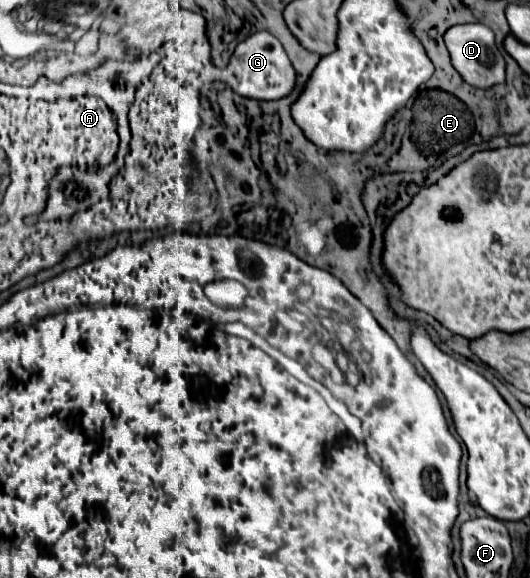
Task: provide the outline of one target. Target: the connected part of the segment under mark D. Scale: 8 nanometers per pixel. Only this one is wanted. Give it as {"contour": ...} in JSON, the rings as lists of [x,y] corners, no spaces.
{"contour":[[[455,24],[445,36],[445,46],[451,54],[451,62],[461,78],[475,88],[493,88],[496,84],[505,82],[505,60],[501,52],[495,48],[493,32],[483,24]]]}

